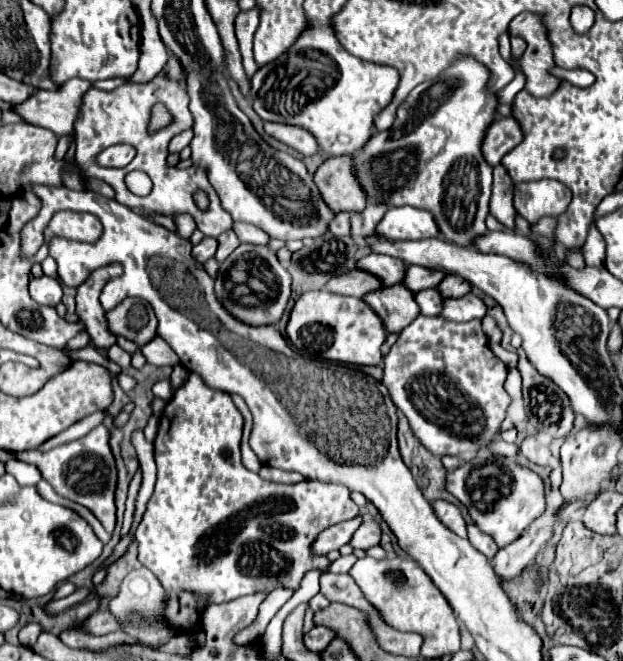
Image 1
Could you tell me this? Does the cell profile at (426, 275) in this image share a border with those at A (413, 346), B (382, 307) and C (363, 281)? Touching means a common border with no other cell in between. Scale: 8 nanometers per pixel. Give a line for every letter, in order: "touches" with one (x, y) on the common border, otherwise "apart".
A: apart
B: touches (407, 287)
C: apart

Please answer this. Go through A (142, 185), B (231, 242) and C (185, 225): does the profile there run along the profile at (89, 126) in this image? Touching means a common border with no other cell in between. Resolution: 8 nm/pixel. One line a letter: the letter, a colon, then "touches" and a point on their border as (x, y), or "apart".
A: touches (133, 192)
B: touches (224, 232)
C: touches (190, 215)

